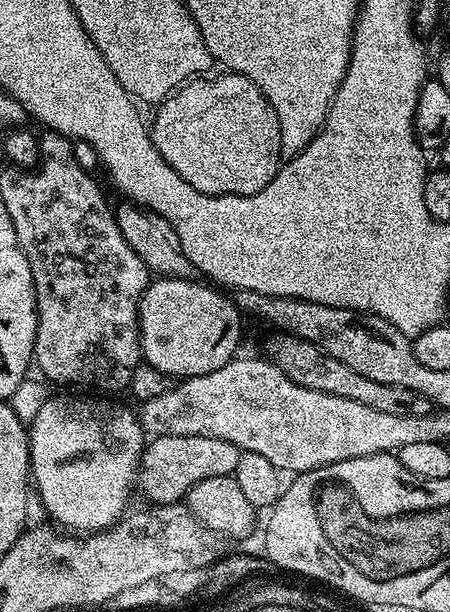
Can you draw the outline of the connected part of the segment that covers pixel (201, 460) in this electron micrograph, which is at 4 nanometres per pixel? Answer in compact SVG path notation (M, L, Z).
M156 436L142 449L140 465L140 492L147 496L151 505L179 503L204 478L229 476L240 462L242 449L224 442L224 438L207 436Z

